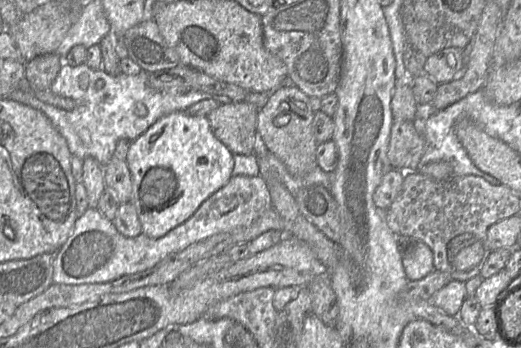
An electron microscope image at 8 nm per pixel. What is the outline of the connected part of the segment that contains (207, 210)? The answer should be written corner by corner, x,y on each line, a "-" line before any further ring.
260,175
232,176
225,186
205,200
189,219
160,238
150,238
143,233
136,237
125,237
97,208
89,207
78,217
69,238
55,253
53,283
106,283
124,275
143,272
192,244
218,233
250,225
270,208
272,203
267,183

